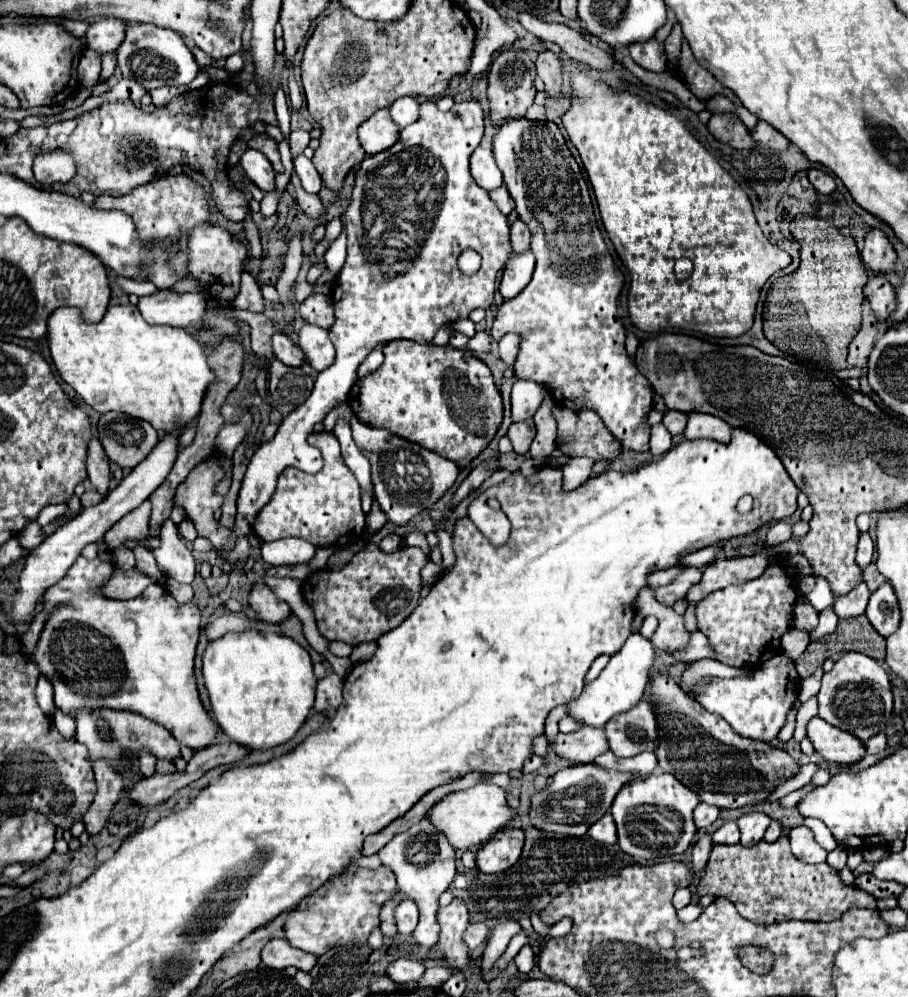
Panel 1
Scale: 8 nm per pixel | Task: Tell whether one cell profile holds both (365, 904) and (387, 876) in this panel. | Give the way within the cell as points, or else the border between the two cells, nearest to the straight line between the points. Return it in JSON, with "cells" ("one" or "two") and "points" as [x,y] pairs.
{"cells":"one","points":[[356,891]]}

